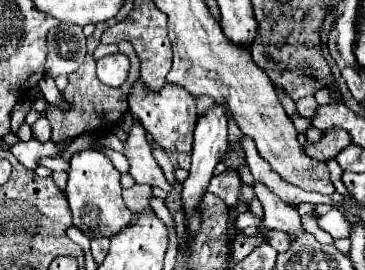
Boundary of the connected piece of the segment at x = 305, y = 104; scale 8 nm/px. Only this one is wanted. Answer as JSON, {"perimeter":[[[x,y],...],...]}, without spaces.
{"perimeter":[[[304,97],[304,99],[296,101],[296,113],[298,113],[300,117],[308,117],[308,119],[310,119],[310,117],[314,115],[316,107],[318,107],[318,103],[316,103],[314,97]]]}

